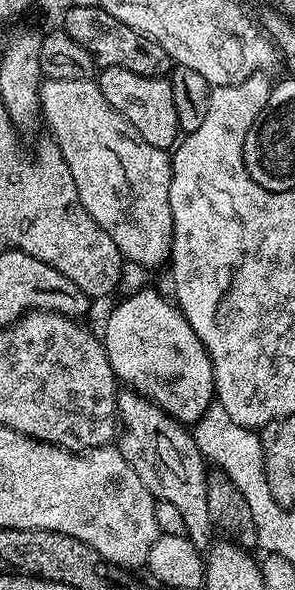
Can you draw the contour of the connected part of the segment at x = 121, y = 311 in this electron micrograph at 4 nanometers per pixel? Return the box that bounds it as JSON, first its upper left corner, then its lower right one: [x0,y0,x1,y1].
[100,287,212,427]

